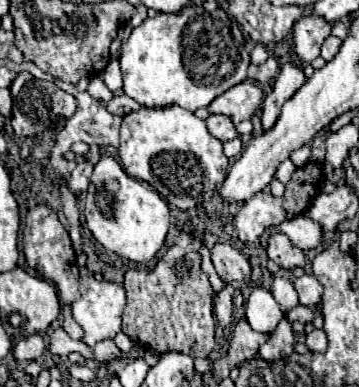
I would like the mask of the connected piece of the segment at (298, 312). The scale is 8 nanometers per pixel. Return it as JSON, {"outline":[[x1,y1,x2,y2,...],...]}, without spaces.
{"outline":[[299,304,288,311,285,315,285,318,289,320,289,322,295,322,295,320,299,320,299,322,303,322,303,324,305,324,305,322,313,322,313,318,315,318,315,312,313,312,311,308,307,308,307,306]]}

